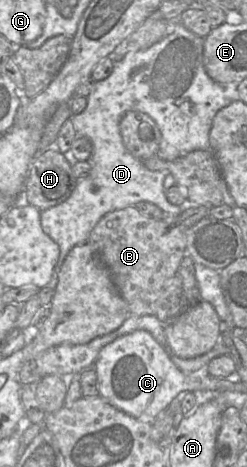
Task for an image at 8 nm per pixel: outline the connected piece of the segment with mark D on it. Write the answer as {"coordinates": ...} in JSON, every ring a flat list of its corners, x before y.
{"coordinates":[[180,21,175,22,172,32,159,42,144,50,129,51,122,59,115,61,111,74,105,79,96,81,87,96,85,109,71,116,76,135,85,136,91,141,92,153,88,159,91,170,85,178,77,179,75,189,64,202,40,213,43,231,60,249,55,272,60,271,67,254,74,246,88,241,93,228,109,212,135,206,141,201,151,202,165,213,177,215,182,212,180,206,170,203,165,196,163,182,169,174,168,171,152,171,135,158,124,146,119,123,127,111,138,110,147,113,161,132,158,155,167,161,194,150,210,149,209,133,213,118,221,108,231,102,231,99,226,95,225,87,207,74,203,64,203,43,204,38,189,31]]}

